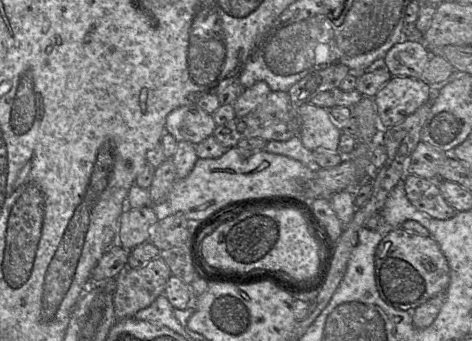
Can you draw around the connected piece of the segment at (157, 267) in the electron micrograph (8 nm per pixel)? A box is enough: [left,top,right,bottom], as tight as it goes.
[114,257,171,322]

